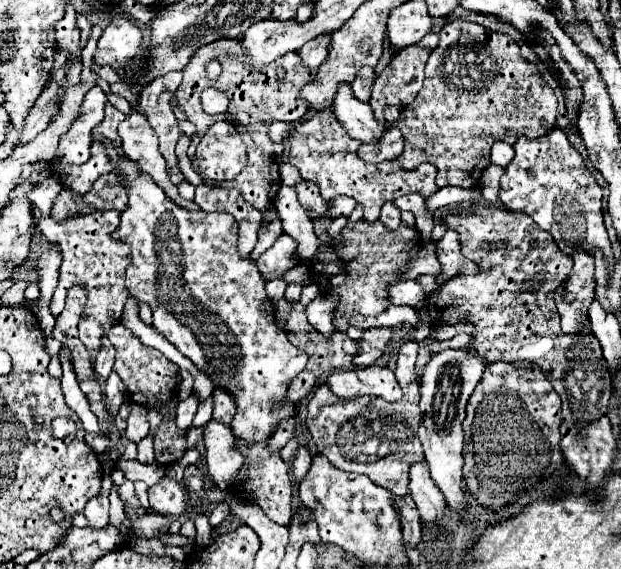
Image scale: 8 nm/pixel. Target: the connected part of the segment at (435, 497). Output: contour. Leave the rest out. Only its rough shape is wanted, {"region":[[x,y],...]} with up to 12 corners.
{"region":[[412,463],[408,489],[422,521],[446,509],[426,463]]}

